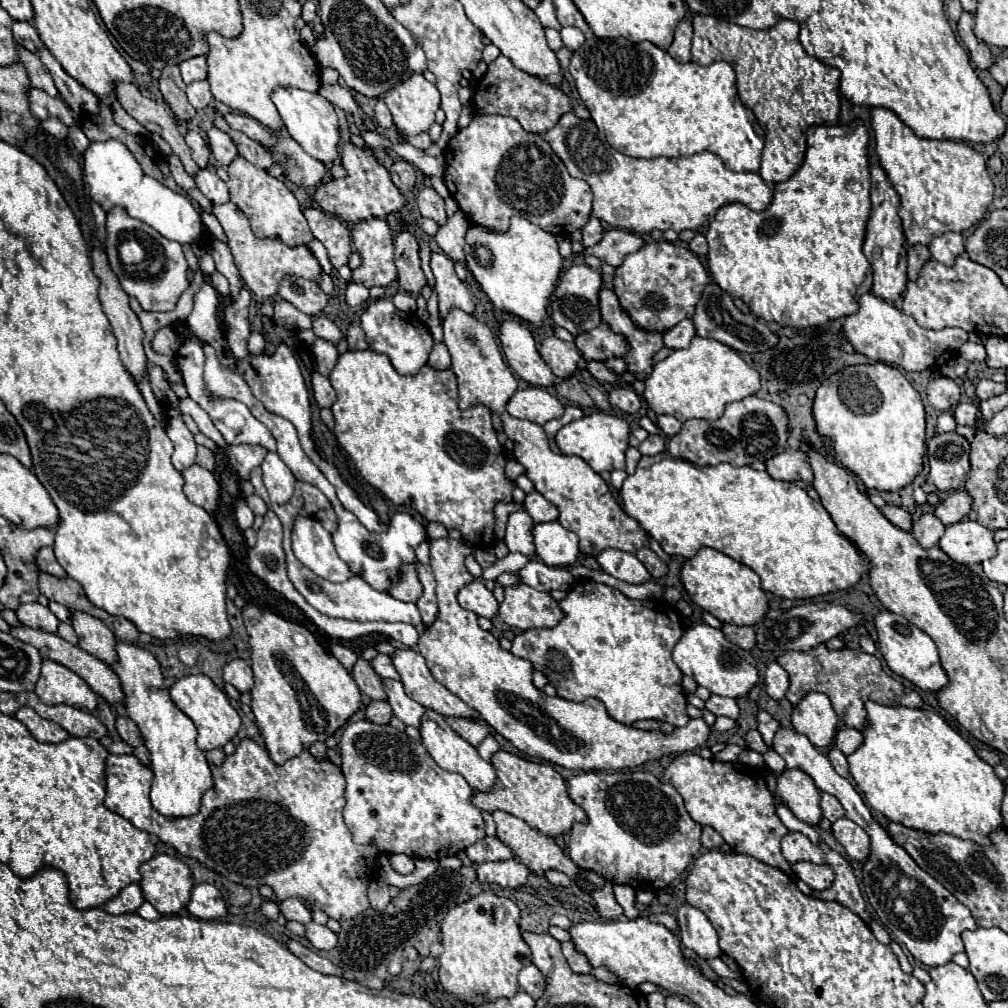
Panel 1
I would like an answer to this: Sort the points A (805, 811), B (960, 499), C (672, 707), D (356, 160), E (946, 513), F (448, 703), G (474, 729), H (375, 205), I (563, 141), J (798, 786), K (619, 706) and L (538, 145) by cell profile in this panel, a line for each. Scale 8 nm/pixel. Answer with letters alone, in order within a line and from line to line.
A J
B E
C K
D H
F
G
I
L

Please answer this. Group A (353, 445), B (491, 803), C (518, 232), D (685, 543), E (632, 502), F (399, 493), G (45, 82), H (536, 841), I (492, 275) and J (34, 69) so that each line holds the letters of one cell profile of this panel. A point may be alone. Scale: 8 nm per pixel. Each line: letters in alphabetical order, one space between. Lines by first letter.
A F
B
C I
D E
G J
H

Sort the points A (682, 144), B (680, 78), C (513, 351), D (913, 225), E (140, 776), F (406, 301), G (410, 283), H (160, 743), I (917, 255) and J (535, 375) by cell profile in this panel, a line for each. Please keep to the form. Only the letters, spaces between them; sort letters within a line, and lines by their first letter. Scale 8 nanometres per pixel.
A B
C J
D
E
F
G
H
I

